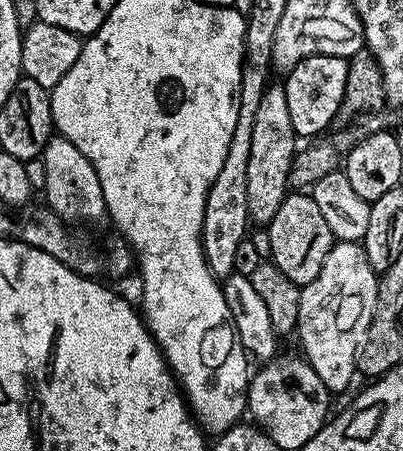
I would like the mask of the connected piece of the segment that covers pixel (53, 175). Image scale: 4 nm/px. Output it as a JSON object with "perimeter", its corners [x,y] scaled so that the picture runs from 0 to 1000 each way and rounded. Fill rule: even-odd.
{"perimeter":[[[136,297],[117,315],[99,353],[114,370],[114,408],[107,432],[122,455],[119,468],[144,488],[159,488],[181,501],[221,501],[263,486],[266,472],[256,448],[256,412],[246,412],[246,386],[236,386],[236,368],[176,324],[166,304]]]}

